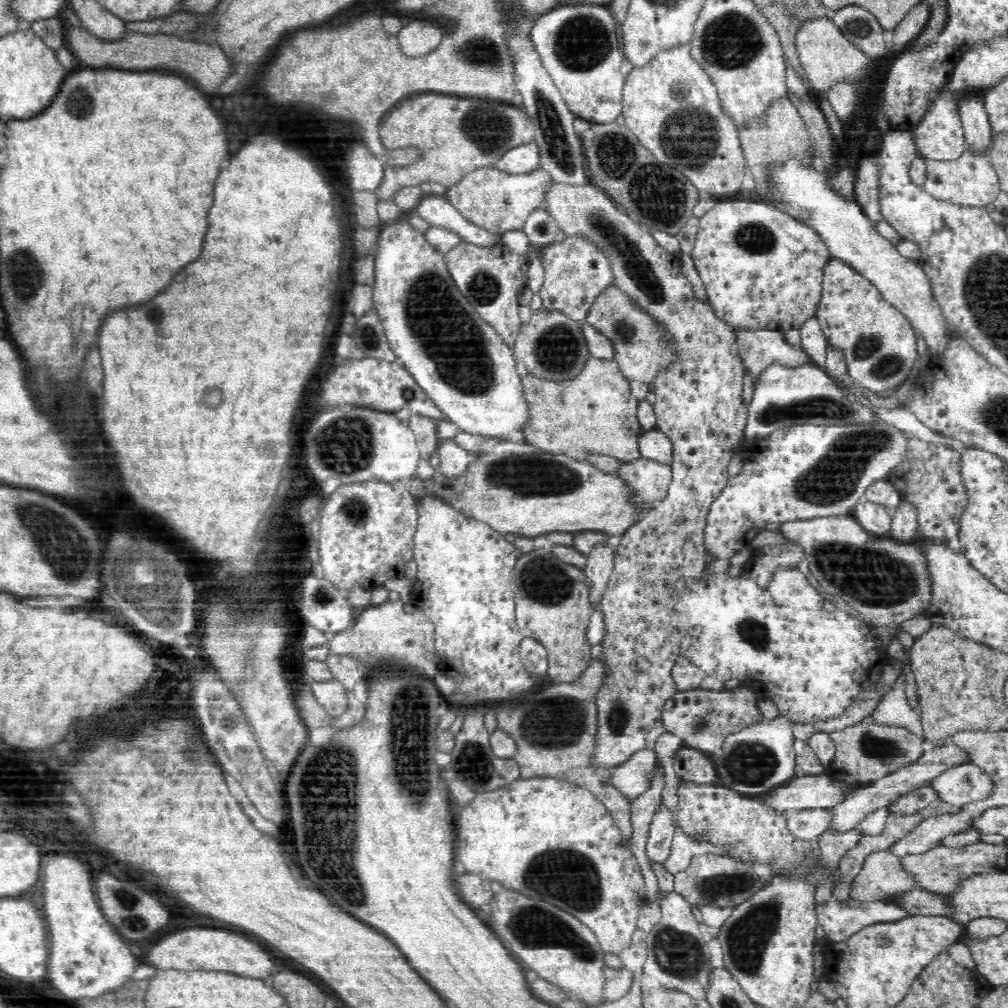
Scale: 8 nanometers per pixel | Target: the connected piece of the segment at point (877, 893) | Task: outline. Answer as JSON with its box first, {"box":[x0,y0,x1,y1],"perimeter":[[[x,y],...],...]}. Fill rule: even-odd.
{"box":[849,850,920,902],"perimeter":[[[879,850],[866,857],[862,870],[851,882],[849,898],[857,902],[878,902],[888,900],[890,896],[902,895],[916,887],[920,888],[914,877],[903,869],[901,857],[887,850]]]}

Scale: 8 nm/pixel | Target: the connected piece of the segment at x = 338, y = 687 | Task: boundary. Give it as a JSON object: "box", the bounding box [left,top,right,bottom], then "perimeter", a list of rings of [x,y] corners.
{"box":[309,679,348,718],"perimeter":[[[336,679],[324,682],[310,680],[309,684],[314,697],[328,715],[335,718],[342,716],[348,710],[347,689],[340,681]]]}

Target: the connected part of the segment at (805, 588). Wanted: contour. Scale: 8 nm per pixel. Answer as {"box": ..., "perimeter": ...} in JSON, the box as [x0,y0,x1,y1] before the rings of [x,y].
{"box":[767,568,824,611],"perimeter":[[[798,568],[778,569],[772,575],[767,589],[774,602],[785,605],[790,611],[817,610],[822,608],[824,601]]]}

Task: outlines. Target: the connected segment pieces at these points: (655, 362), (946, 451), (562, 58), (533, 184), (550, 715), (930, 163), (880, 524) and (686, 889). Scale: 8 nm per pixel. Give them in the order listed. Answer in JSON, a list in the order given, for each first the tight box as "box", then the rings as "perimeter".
[{"box":[583,284,672,382],"perimeter":[[[613,284],[610,285],[596,297],[583,323],[592,325],[612,341],[613,359],[624,377],[630,381],[653,382],[656,370],[660,370],[660,366],[668,366],[672,357],[669,356],[668,349],[664,350],[664,342],[660,342],[660,330],[656,330],[656,321],[652,322],[652,317],[644,316],[644,311],[638,305],[632,306],[632,299],[628,300],[626,295]]]},{"box":[886,436,968,542],"perimeter":[[[909,436],[904,462],[892,469],[886,480],[896,487],[904,504],[917,513],[918,538],[926,542],[950,542],[958,538],[960,518],[968,504],[968,492],[960,474],[960,464],[961,454],[951,447]]]},{"box":[529,4,626,124],"perimeter":[[[607,4],[561,5],[536,20],[529,37],[572,113],[593,124],[608,124],[621,115],[626,80],[621,64],[625,54]]]},{"box":[442,166,552,235],"perimeter":[[[492,166],[473,170],[442,193],[466,221],[489,233],[502,235],[510,230],[523,230],[528,216],[533,210],[541,208],[542,195],[552,182],[551,177],[540,168],[517,175],[502,172]]]},{"box":[495,659,633,841],"perimeter":[[[594,659],[578,681],[552,684],[540,690],[540,693],[532,693],[520,701],[519,705],[500,706],[495,710],[495,715],[497,728],[517,742],[517,750],[512,757],[520,767],[522,779],[550,777],[589,790],[605,806],[621,836],[628,841],[633,833],[630,800],[611,783],[611,769],[598,770],[590,764],[597,739],[595,699],[606,678],[606,672],[606,665]]]},{"box":[923,151,1001,207],"perimeter":[[[964,151],[960,158],[955,161],[939,161],[927,159],[926,179],[923,189],[938,200],[948,201],[960,206],[984,207],[996,200],[996,196],[1001,191],[997,172],[993,169],[989,160],[989,153],[977,156]]]},{"box":[850,500,891,537],"perimeter":[[[860,500],[850,515],[870,536],[891,537],[891,513],[883,504]]]},{"box":[674,852,764,908],"perimeter":[[[706,852],[694,856],[686,870],[677,872],[674,879],[674,891],[692,906],[698,908],[718,906],[734,908],[755,897],[764,885],[763,879],[756,875],[750,864],[734,857],[721,856],[719,853]]]}]

